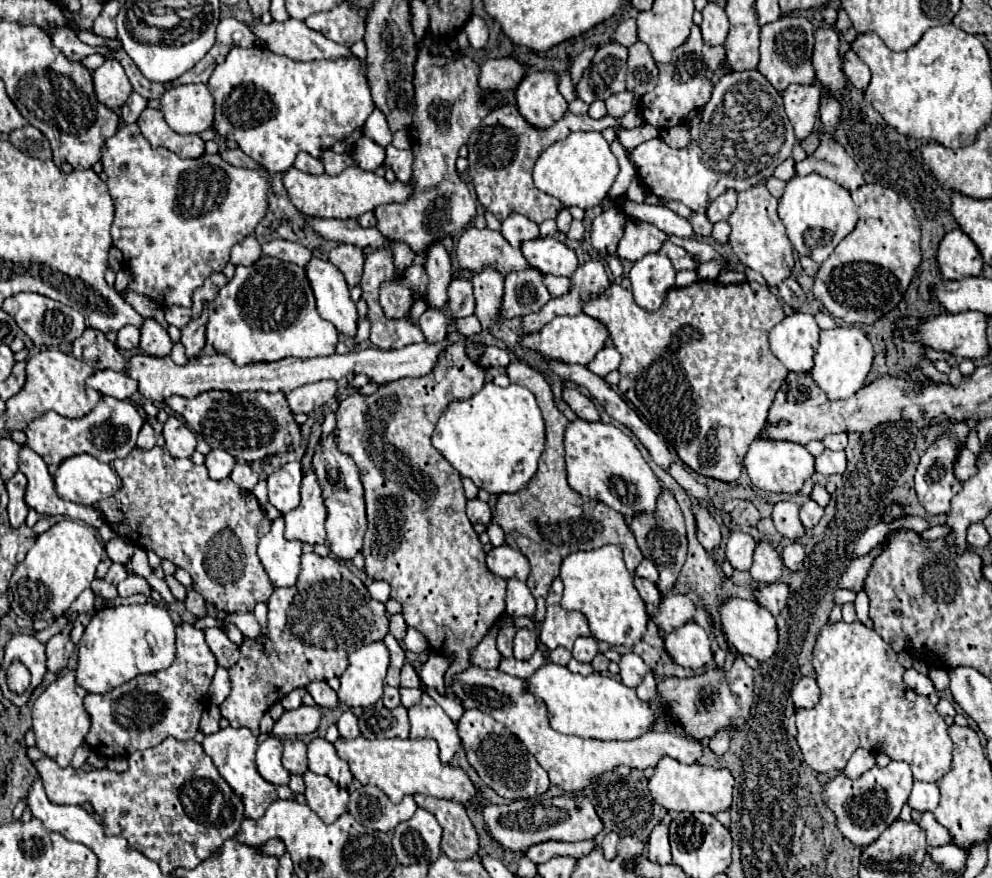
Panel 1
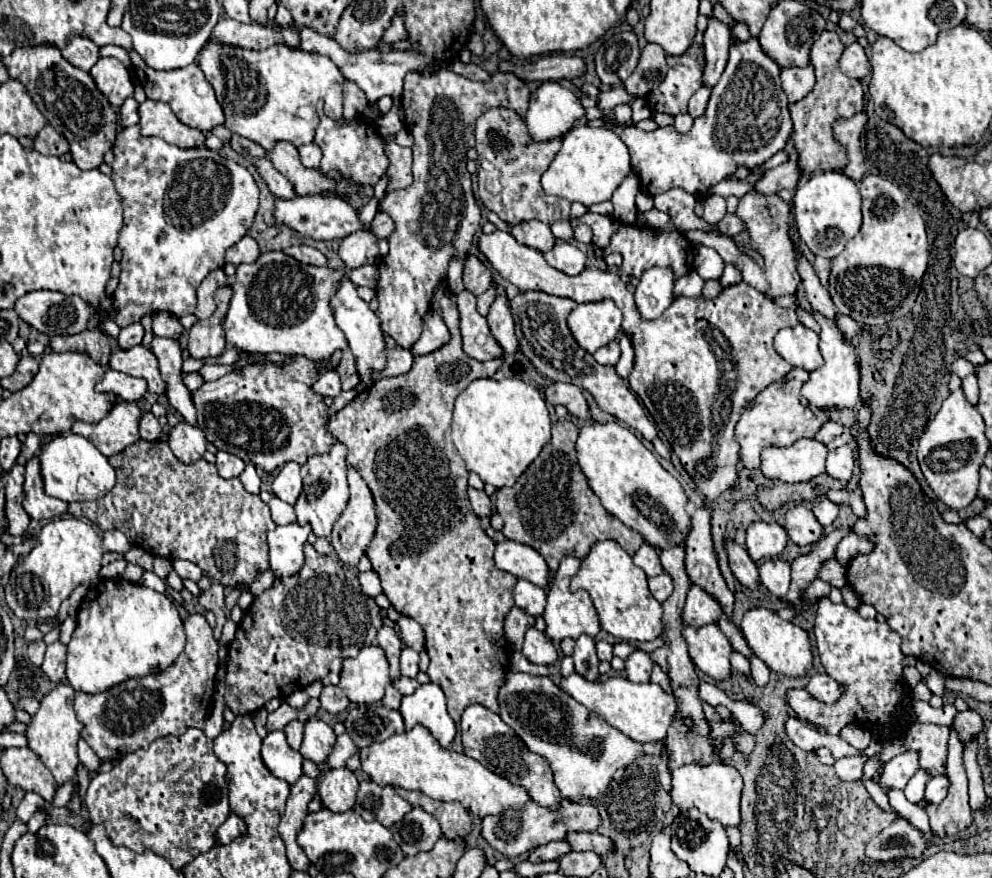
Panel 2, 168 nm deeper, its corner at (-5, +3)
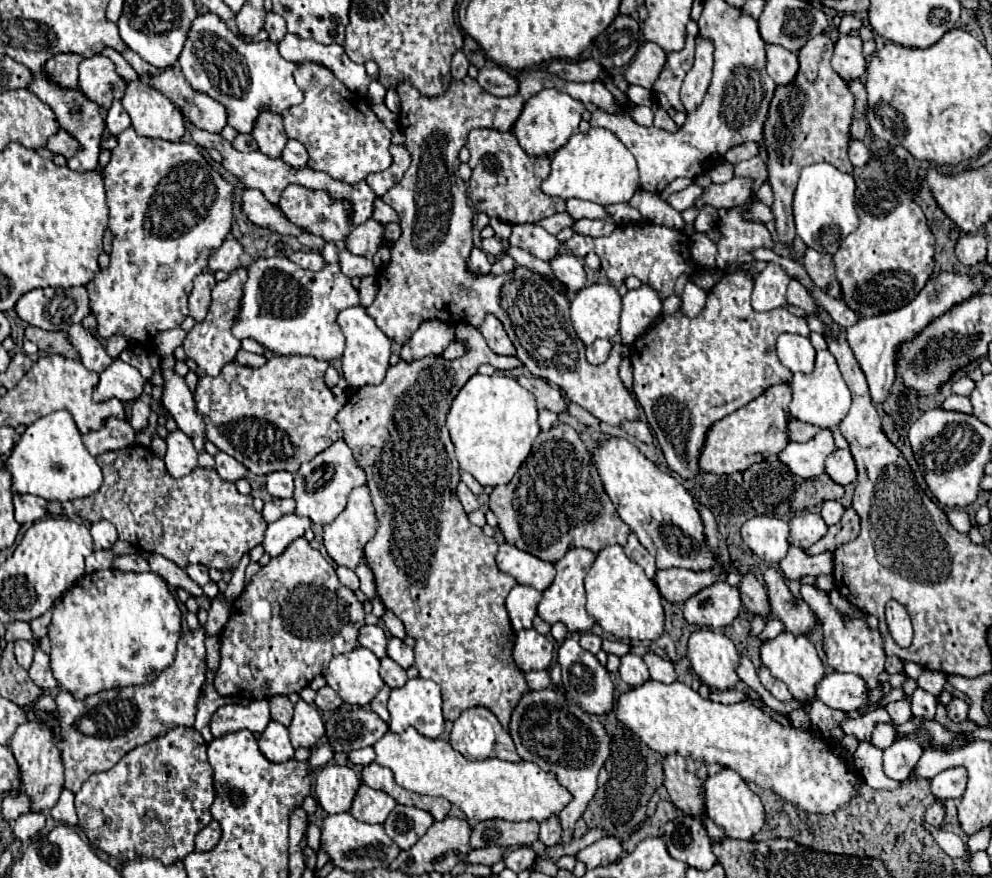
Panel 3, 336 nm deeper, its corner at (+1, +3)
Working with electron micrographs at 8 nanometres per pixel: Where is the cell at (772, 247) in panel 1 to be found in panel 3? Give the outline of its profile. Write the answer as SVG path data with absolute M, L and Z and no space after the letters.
M769 262L769 266L757 274L755 278L755 288L753 288L753 296L751 296L751 306L755 312L767 312L779 306L785 306L785 290L789 284L789 276L787 272Z

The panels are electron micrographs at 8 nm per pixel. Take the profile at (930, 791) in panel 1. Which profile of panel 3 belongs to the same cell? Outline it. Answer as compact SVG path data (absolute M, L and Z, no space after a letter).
M961 766L947 768L931 780L931 792L939 800L961 798L965 792L965 786L967 786L967 770Z

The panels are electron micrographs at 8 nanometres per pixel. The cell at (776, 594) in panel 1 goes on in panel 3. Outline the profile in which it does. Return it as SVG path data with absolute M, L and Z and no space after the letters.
M847 508L845 514L843 514L843 518L841 518L837 524L829 526L829 532L827 532L817 544L813 544L813 546L807 550L807 554L815 556L815 554L821 554L821 552L825 552L825 550L833 552L837 546L855 540L857 534L859 534L859 528L861 528L861 526L859 526L859 516L857 516L857 512L855 512L853 508Z

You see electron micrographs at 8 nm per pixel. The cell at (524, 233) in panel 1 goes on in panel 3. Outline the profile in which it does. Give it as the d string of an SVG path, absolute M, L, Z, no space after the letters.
M535 224L513 226L509 244L527 250L539 260L553 260L561 248L561 242L553 234L549 234L545 228L539 228Z

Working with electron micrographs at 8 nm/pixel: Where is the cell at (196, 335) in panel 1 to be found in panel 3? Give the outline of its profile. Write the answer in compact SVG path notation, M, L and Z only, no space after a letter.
M237 268L237 270L233 270L229 274L227 280L217 282L217 286L211 292L213 300L211 300L211 306L209 306L207 318L203 322L197 322L189 330L189 334L187 334L185 342L183 342L183 350L185 350L187 358L191 358L207 376L217 376L225 364L235 360L235 356L237 356L237 352L241 348L241 342L231 334L231 326L239 316L243 284L245 284L245 276L247 276L245 270L247 268Z

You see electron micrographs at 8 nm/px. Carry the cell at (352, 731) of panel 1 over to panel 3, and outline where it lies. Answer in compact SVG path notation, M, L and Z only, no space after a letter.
M325 744L325 746L321 746L321 748L319 748L315 754L311 754L311 760L309 760L311 770L325 766L325 764L327 764L331 758L333 758L333 750L331 750L331 748L327 748L327 744Z

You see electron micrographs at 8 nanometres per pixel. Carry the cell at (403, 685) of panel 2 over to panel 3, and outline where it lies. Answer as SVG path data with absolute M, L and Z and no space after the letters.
M385 656L381 660L381 678L385 680L385 684L389 688L399 688L399 686L403 686L407 682L405 670L395 660L391 660L389 656Z

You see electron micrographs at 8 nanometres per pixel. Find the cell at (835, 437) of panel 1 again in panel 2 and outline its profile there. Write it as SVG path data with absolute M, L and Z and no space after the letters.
M829 420L819 432L817 432L817 436L815 436L815 440L819 440L819 442L823 442L823 444L829 444L829 442L833 442L837 436L841 436L843 434L843 424L839 424L837 420Z

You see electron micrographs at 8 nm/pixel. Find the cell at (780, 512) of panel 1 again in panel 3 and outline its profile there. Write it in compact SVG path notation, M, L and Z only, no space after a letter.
M813 512L797 514L789 520L789 524L791 524L789 540L791 540L793 546L797 546L801 550L811 548L817 540L821 540L827 534L825 520L819 514L813 514Z

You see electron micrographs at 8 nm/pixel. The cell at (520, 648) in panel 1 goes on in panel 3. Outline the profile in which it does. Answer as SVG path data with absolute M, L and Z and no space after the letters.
M519 630L515 634L513 658L523 672L547 670L553 660L553 644L537 630Z

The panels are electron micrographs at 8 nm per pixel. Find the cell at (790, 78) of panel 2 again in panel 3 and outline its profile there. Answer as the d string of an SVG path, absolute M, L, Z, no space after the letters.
M767 44L765 54L767 54L767 74L775 80L775 84L789 84L795 78L795 72L799 70L797 54L777 44Z

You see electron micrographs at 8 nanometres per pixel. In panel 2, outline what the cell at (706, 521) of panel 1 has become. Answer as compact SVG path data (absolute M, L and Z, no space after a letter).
M725 540L725 552L729 556L729 566L733 576L747 588L757 588L759 574L755 562L749 558L745 548L737 546L733 540Z

